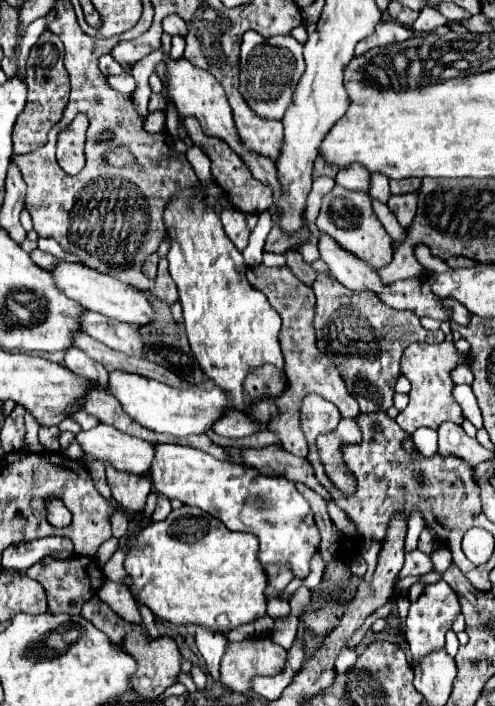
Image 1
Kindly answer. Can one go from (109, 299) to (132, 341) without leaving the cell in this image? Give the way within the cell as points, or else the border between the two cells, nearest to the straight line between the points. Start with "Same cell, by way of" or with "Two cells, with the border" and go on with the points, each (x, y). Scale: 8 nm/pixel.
Two cells, with the border (86, 310), (101, 313), (105, 317), (140, 328)

